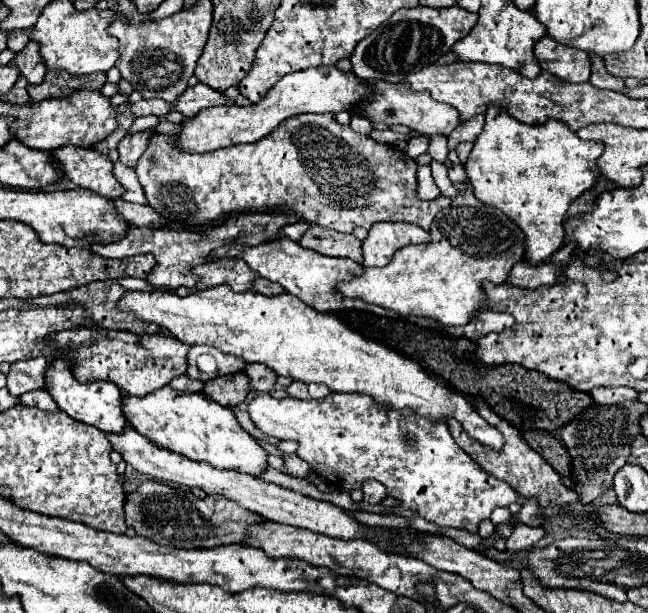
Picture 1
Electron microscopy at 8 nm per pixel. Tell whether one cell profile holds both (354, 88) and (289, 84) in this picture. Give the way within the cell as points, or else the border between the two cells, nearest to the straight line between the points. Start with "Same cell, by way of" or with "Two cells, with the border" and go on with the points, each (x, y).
Same cell, by way of (289, 83)

